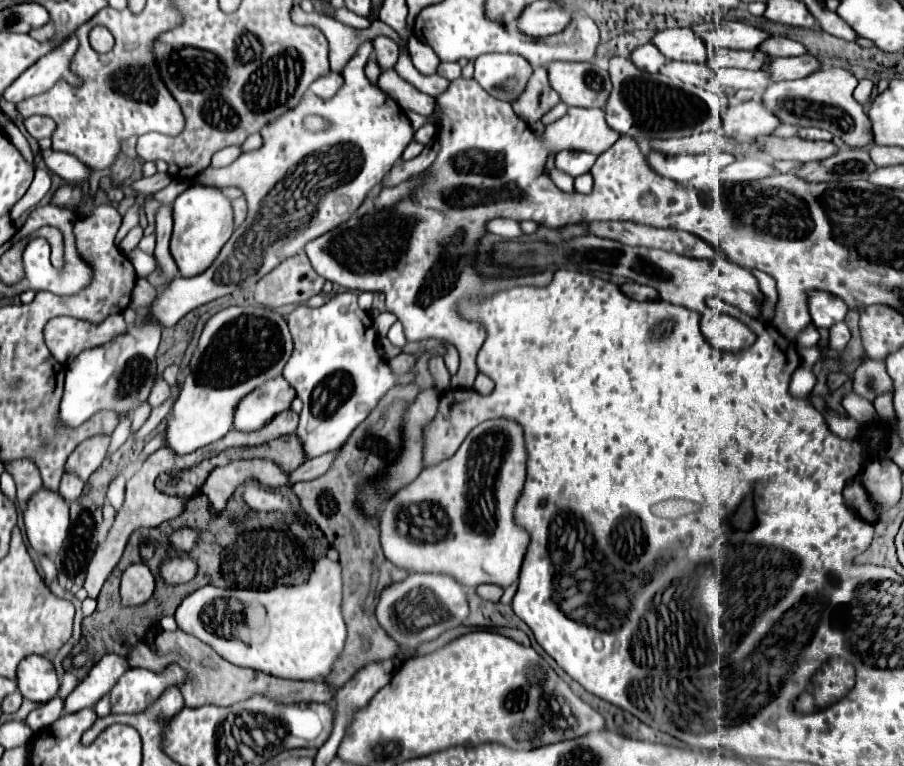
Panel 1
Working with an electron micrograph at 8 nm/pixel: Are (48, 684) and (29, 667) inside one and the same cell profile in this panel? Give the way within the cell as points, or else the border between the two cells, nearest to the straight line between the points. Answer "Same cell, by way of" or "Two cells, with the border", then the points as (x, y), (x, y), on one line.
Same cell, by way of (38, 677)

